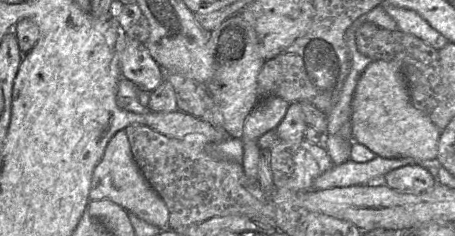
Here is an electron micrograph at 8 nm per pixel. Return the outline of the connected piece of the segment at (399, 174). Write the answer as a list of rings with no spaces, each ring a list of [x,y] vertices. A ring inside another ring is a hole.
[[[418,163],[388,172],[383,181],[385,185],[399,193],[412,195],[429,191],[437,182],[435,176]]]

